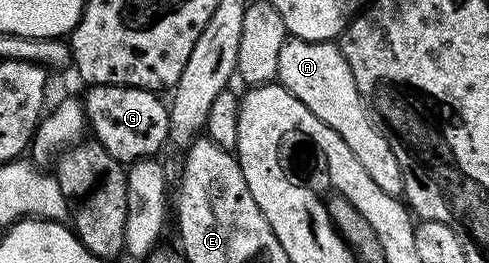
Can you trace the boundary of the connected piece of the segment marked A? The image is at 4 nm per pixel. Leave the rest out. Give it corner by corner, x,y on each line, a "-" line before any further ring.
287,36
284,47
280,47
280,67
277,80
316,119
328,123
344,143
360,159
360,167
372,175
376,187
388,195
401,198
402,192
402,168
392,155
392,147
388,147
388,139
374,125
374,119
366,111
366,104
362,101
360,91
356,87
356,79
352,79
352,71
344,59
341,48
337,44
328,41
305,41
299,37

